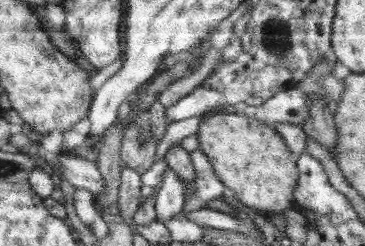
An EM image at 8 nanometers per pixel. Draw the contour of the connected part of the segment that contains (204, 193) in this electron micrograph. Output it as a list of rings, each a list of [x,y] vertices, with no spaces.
[[[201,149],[190,153],[190,160],[195,169],[195,193],[184,201],[184,208],[189,210],[203,209],[208,202],[222,197],[224,184],[213,170],[212,162]]]

